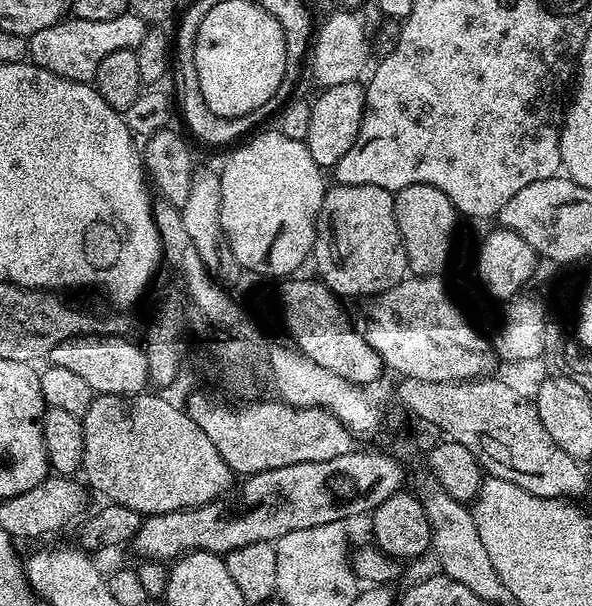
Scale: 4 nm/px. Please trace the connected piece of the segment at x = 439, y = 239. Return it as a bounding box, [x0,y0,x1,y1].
[395,184,460,278]

